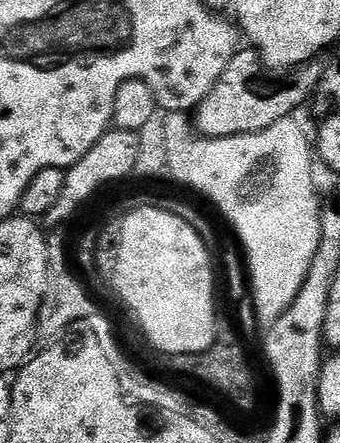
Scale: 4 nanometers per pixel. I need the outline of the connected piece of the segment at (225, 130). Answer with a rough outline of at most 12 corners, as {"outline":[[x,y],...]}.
{"outline":[[233,55],[193,110],[201,137],[286,121],[321,83],[318,60],[272,71]]}

